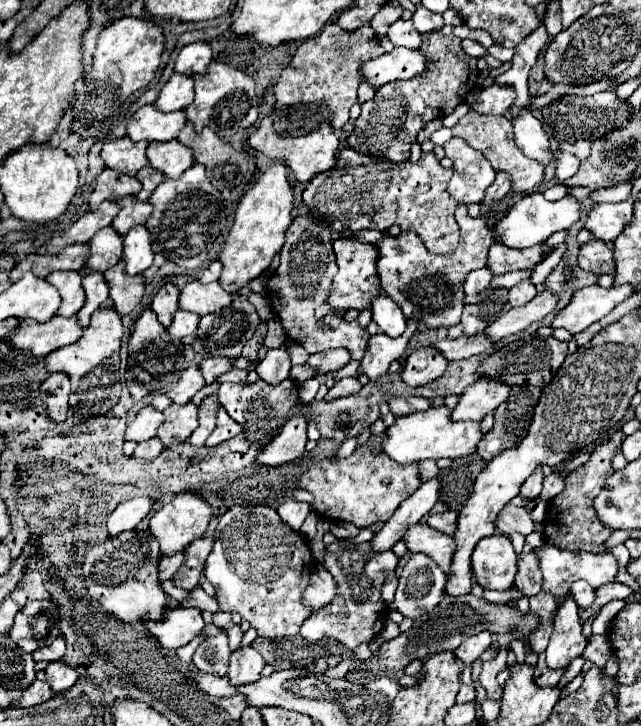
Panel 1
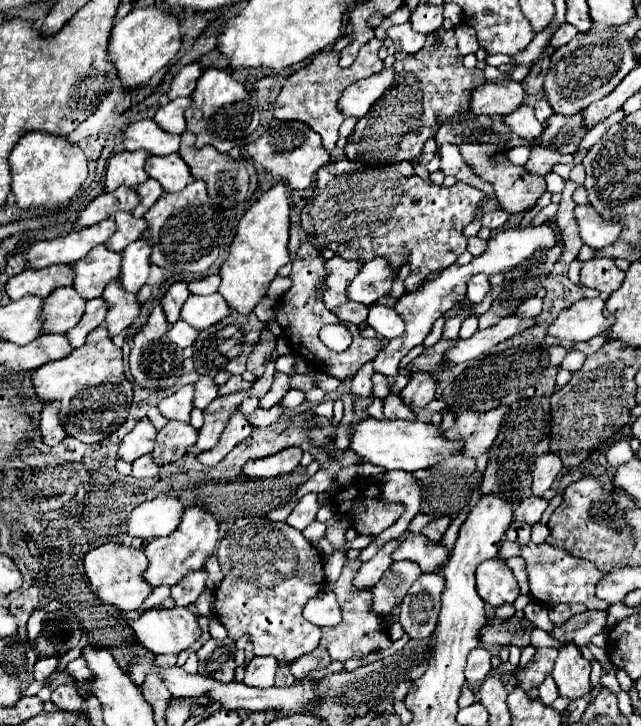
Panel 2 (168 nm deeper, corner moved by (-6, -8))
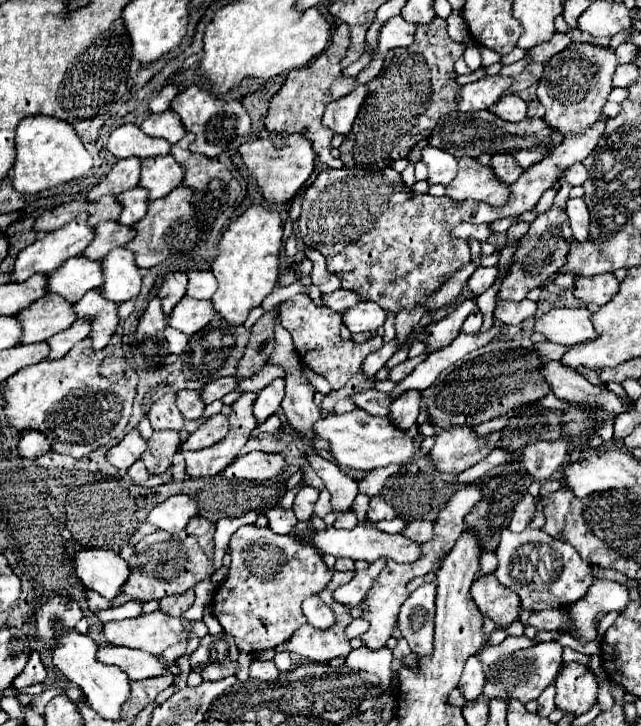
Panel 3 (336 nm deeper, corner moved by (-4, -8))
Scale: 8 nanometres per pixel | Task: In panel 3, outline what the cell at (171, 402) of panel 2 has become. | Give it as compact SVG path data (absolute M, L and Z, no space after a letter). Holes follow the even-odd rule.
M166 394L160 400L156 400L148 412L148 418L154 426L154 430L176 430L180 432L184 426L182 412L176 406L176 394Z

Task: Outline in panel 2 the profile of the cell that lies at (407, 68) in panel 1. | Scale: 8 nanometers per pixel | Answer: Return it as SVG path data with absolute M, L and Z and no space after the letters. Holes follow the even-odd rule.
M384 68L382 72L370 76L370 78L364 78L352 86L348 86L340 100L338 100L338 110L348 118L362 118L370 106L386 92L386 88L394 82L394 68Z

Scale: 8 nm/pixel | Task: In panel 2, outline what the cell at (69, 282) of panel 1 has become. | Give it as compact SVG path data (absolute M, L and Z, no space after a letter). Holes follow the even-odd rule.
M64 286L54 290L44 300L44 330L42 334L66 334L74 328L84 314L84 300L72 290L72 286Z

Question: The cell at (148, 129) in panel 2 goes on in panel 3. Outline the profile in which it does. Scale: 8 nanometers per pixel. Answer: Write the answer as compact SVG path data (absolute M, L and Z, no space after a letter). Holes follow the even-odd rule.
M122 124L118 126L108 140L108 150L116 158L150 158L150 156L166 156L170 152L170 142L162 138L146 136L140 126L136 124Z

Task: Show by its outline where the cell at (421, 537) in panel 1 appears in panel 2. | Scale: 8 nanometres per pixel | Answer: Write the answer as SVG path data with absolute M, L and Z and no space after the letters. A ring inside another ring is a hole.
M404 532L400 538L400 546L392 552L392 560L412 560L420 566L422 572L434 572L442 568L448 560L448 550L440 542L432 542L422 534Z

